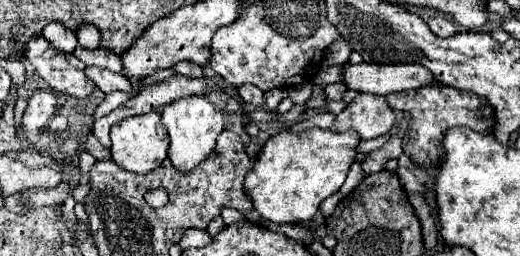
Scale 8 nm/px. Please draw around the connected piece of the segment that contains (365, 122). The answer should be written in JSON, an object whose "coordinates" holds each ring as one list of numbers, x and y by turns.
{"coordinates":[[357,95,343,111,337,115,335,131,353,129,361,135,361,139,373,139,389,133,395,123,395,113,387,105,385,97,377,95]]}

